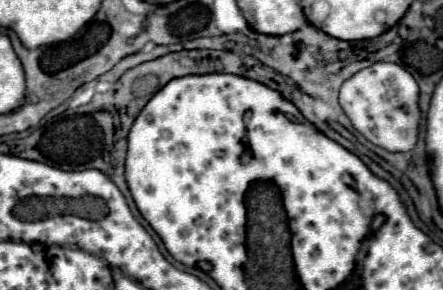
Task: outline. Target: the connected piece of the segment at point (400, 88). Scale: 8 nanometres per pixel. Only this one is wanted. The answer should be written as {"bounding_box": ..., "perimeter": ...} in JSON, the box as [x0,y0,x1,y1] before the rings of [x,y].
{"bounding_box":[339,62,419,152],"perimeter":[[[375,62],[373,66],[359,70],[355,76],[343,82],[339,90],[339,104],[353,122],[353,126],[375,146],[389,152],[407,152],[417,142],[419,128],[419,86],[415,78],[399,64]]]}

